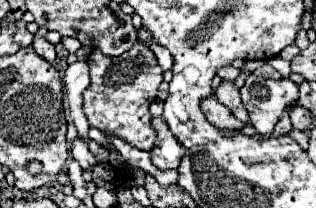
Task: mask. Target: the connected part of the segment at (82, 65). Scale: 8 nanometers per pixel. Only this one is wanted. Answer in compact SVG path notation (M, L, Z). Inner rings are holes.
M76 61L72 65L68 65L66 75L64 75L64 85L66 85L66 93L68 93L68 103L70 103L70 113L72 113L72 121L78 129L78 137L84 141L88 139L88 119L84 117L82 111L82 93L84 89L90 85L90 69L86 61Z

